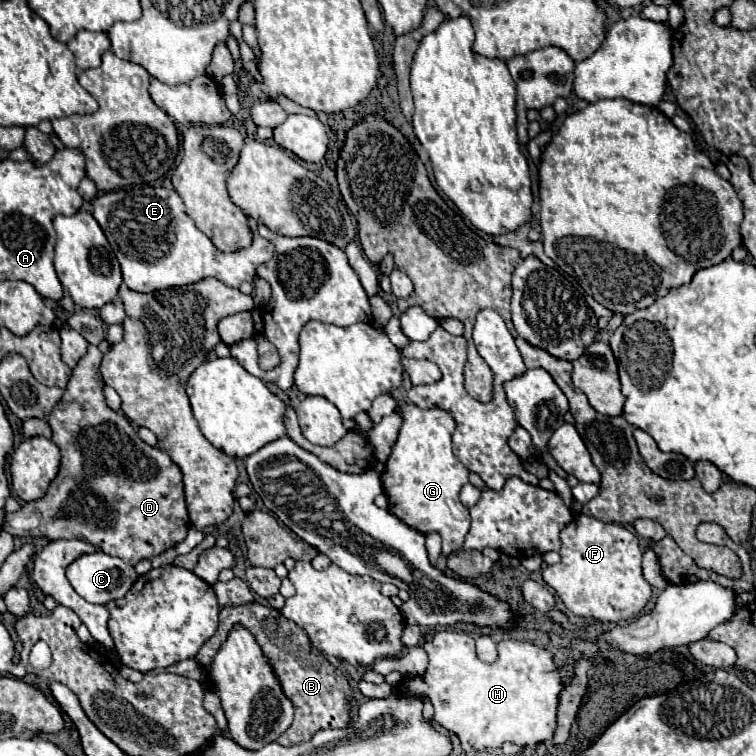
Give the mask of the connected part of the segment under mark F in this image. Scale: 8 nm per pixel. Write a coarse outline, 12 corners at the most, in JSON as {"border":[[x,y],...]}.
{"border":[[578,514],[544,582],[578,616],[624,622],[652,586],[622,524]]}

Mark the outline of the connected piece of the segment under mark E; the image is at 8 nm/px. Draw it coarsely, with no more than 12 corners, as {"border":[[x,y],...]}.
{"border":[[174,190],[98,194],[92,214],[134,292],[216,278],[238,288],[274,254],[220,252]]}

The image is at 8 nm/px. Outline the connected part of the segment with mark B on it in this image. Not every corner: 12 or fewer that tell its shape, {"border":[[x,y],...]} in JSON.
{"border":[[266,604],[226,606],[200,648],[208,670],[244,624],[296,714],[278,744],[346,728],[350,686],[306,632]]}

